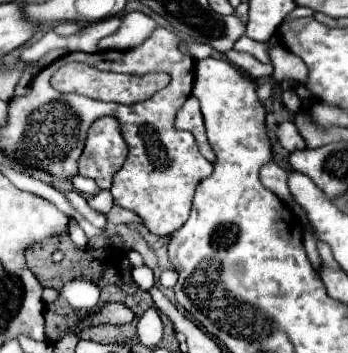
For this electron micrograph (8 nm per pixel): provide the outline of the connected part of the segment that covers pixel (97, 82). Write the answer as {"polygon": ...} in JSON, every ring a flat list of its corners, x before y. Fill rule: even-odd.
{"polygon":[[67,63,53,73,51,87,61,91,61,93,79,93,85,97,101,99,101,101,115,101,115,103,127,103,129,105,148,99,164,88,169,81,169,75,162,72,153,72,139,77,137,75,99,71,99,69,89,67,85,63]]}

